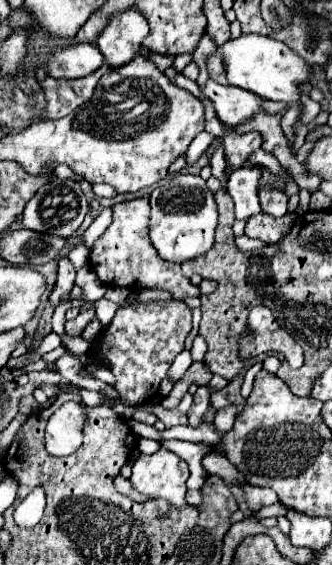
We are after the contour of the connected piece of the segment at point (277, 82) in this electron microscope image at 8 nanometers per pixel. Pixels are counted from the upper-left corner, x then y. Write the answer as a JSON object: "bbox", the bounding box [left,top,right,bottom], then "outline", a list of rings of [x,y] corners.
{"bbox":[219,35,309,101],"outline":[[[239,35],[237,39],[229,39],[219,47],[221,59],[225,63],[225,73],[229,85],[253,91],[269,101],[297,101],[299,91],[297,85],[309,81],[309,65],[295,55],[285,43],[271,39],[267,35]]]}

